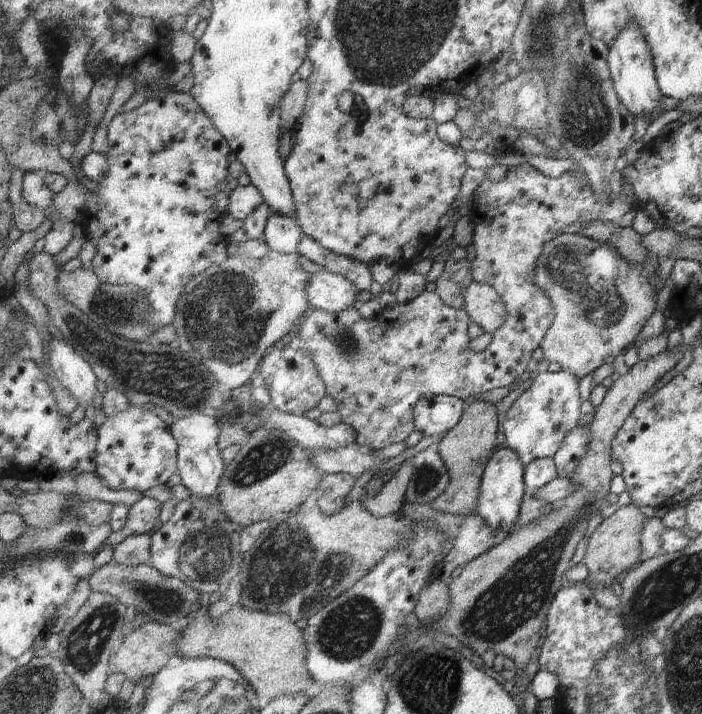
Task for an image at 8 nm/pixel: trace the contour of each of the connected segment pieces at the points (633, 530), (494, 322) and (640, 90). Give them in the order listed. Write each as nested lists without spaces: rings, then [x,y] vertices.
[[[630,504],[618,507],[609,518],[605,518],[593,530],[585,547],[585,556],[582,560],[590,573],[590,580],[596,585],[612,587],[611,582],[629,566],[635,566],[640,557],[640,531],[644,528],[647,518]]]
[[[474,281],[466,291],[464,300],[464,310],[484,333],[493,335],[505,325],[505,304],[489,281]]]
[[[625,25],[620,31],[619,36],[608,47],[607,64],[612,86],[623,106],[632,112],[633,117],[637,114],[648,114],[649,118],[649,113],[655,110],[662,95],[656,84],[651,54],[637,25]]]

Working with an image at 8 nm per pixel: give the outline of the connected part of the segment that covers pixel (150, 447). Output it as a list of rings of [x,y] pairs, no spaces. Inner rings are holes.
[[[132,405],[130,410],[107,420],[98,427],[97,473],[114,490],[147,492],[153,486],[167,484],[178,471],[178,445],[170,426],[157,414]]]

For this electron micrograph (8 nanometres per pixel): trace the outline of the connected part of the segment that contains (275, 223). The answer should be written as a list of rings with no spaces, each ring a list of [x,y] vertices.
[[[272,212],[266,227],[266,242],[272,251],[298,253],[303,236],[303,230],[295,219]]]

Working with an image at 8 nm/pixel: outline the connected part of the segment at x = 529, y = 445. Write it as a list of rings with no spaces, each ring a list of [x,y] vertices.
[[[569,371],[546,372],[533,375],[534,381],[506,412],[501,428],[505,446],[516,451],[524,467],[538,459],[554,458],[564,445],[565,438],[579,425],[583,414],[580,396],[580,380]]]

